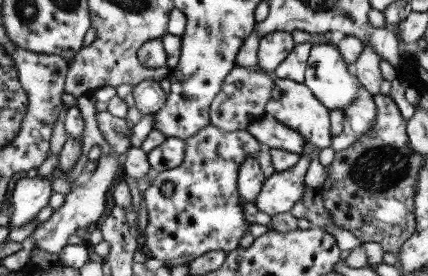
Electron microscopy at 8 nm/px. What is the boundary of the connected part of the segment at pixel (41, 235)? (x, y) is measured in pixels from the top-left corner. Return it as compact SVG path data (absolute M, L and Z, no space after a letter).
M110 149L107 155L101 155L97 159L97 167L94 172L86 175L79 183L74 183L70 191L64 195L63 205L54 209L47 221L34 228L30 235L34 249L58 254L60 249L67 245L69 235L75 233L79 228L92 228L93 223L101 217L101 213L105 211L105 201L109 197L112 183L121 178L120 174L117 174L117 156L111 157L112 153L115 155L115 152Z

